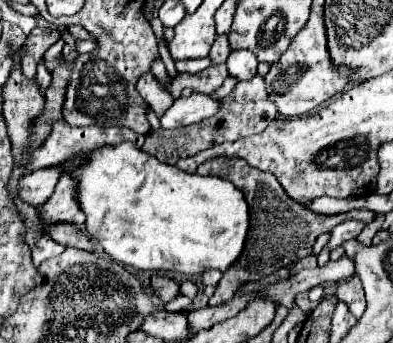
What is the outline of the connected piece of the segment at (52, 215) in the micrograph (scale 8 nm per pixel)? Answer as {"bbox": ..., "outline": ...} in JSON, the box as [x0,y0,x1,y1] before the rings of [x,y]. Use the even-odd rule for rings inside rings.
{"bbox":[39,171,85,227],"outline":[[[71,171],[61,175],[53,197],[41,205],[39,217],[43,227],[49,223],[77,223],[81,227],[85,223],[85,213],[77,201],[77,181]]]}

